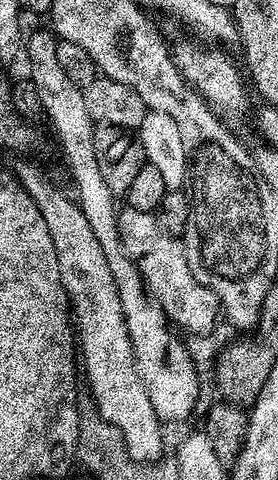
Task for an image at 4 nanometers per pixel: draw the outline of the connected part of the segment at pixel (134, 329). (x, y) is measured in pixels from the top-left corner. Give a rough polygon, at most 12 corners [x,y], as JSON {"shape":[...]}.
{"shape":[[49,28],[24,41],[28,80],[104,247],[136,371],[163,422],[198,401],[186,345],[146,292],[100,175],[84,92]]}

